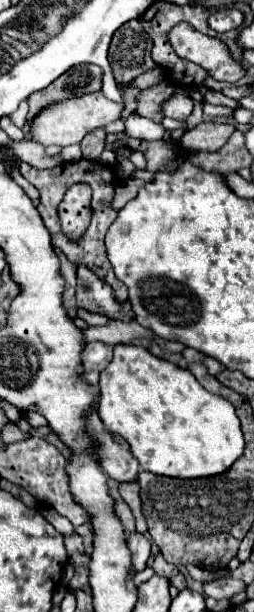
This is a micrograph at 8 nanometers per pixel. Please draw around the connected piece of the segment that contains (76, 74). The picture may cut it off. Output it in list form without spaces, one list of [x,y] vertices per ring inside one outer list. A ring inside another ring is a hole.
[[[88,64],[88,66],[76,66],[68,72],[64,72],[58,80],[54,80],[54,84],[46,86],[44,90],[38,90],[34,94],[28,96],[28,104],[30,104],[30,112],[28,112],[28,122],[24,126],[24,132],[28,132],[28,124],[30,120],[48,104],[58,102],[58,100],[66,100],[72,96],[82,96],[88,92],[96,92],[102,86],[102,68]]]

